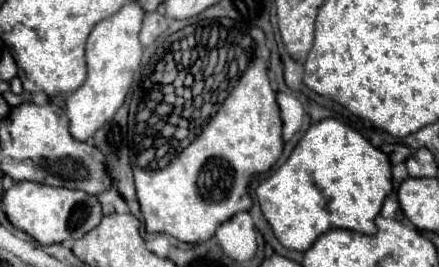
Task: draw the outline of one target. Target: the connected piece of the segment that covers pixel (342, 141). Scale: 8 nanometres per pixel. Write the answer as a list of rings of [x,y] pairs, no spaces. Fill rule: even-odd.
[[[323,119],[307,129],[303,139],[293,149],[291,157],[257,187],[257,199],[279,243],[287,249],[305,251],[321,233],[329,229],[349,229],[363,235],[373,235],[377,231],[375,217],[379,215],[381,205],[391,191],[393,183],[389,157],[344,122]]]

